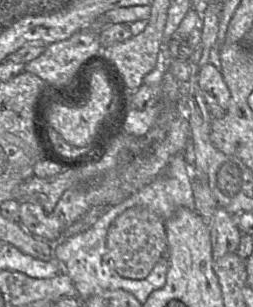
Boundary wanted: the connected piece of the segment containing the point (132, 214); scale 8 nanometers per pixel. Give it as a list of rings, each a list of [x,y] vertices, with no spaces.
[[[136,206],[125,210],[110,225],[103,260],[121,277],[142,280],[167,253],[165,221],[146,208]]]

